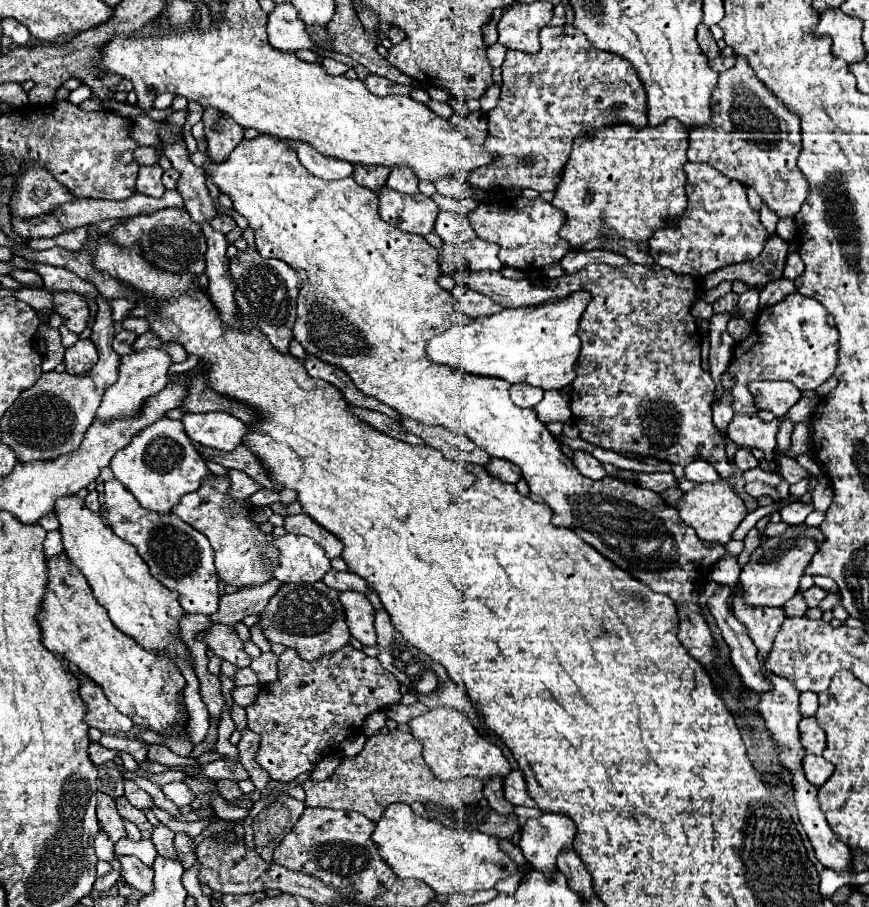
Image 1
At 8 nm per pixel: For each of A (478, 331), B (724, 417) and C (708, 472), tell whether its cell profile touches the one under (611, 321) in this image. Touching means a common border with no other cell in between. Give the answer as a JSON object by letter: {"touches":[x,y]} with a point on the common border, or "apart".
{"A":{"touches":[578,323]},"B":{"touches":[715,424]},"C":{"touches":[709,463]}}

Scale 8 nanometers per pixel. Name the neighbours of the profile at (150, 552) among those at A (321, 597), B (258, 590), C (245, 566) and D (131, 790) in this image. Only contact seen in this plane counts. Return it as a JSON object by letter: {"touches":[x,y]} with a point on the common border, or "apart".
{"A":"apart","B":{"touches":[217,606]},"C":{"touches":[203,535]},"D":"apart"}

